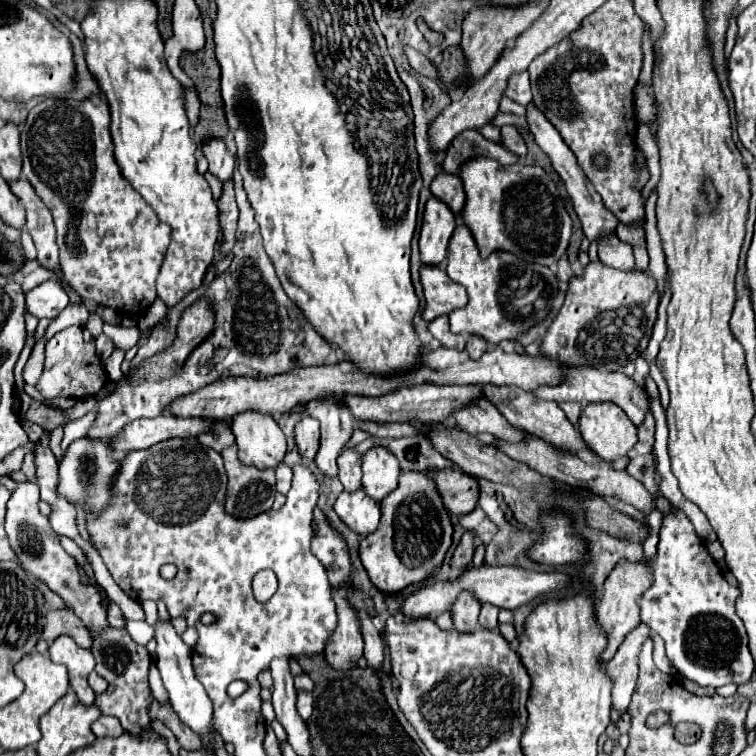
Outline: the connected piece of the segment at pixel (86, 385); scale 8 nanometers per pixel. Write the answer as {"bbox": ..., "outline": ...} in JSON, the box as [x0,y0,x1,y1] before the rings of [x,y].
{"bbox":[35,326,107,398],"outline":[[[69,326],[57,332],[45,346],[45,370],[35,388],[43,398],[83,398],[95,396],[107,384],[107,372],[101,358],[95,352],[95,338],[83,326]]]}

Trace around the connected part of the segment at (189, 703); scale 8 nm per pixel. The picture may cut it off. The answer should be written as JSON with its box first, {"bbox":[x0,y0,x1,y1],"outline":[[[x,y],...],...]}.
{"bbox":[155,622,217,754],"outline":[[[159,622],[155,624],[155,638],[157,638],[157,650],[155,650],[157,668],[161,672],[165,688],[169,692],[173,710],[183,720],[183,724],[187,724],[193,732],[197,732],[201,736],[203,748],[207,748],[211,754],[215,754],[213,734],[217,734],[217,730],[213,726],[213,708],[211,708],[211,700],[209,700],[205,688],[195,678],[195,672],[191,666],[191,648],[183,644],[183,640],[175,634],[175,630],[169,622],[167,624],[159,624]]]}

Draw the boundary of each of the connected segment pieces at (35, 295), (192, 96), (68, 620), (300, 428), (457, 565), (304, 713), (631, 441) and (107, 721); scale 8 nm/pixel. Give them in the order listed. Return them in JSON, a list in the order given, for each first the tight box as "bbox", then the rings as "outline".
[{"bbox":[27,280,69,318],"outline":[[[47,280],[35,286],[27,296],[27,310],[37,318],[57,318],[69,304],[65,286],[59,280]]]},{"bbox":[185,88,200,127],"outline":[[[185,88],[185,110],[191,127],[199,121],[200,100],[194,88]]]},{"bbox":[43,610,91,650],"outline":[[[53,610],[45,616],[43,638],[51,644],[61,634],[71,636],[77,642],[77,646],[81,646],[81,648],[87,648],[87,650],[91,648],[91,634],[89,634],[87,626],[83,622],[79,622],[79,618],[75,618],[73,612],[69,612],[69,610]]]},{"bbox":[295,414,319,460],"outline":[[[303,414],[303,418],[295,426],[295,440],[299,454],[307,460],[313,460],[319,450],[319,420]]]},{"bbox":[451,532,475,572],"outline":[[[465,532],[461,542],[459,542],[459,546],[453,552],[453,558],[451,558],[453,572],[463,572],[465,568],[471,566],[473,550],[475,550],[475,534],[473,532]]]},{"bbox":[296,691,314,720],"outline":[[[297,691],[296,708],[303,720],[308,720],[313,712],[314,698],[311,693]]]},{"bbox":[579,402,637,462],"outline":[[[611,402],[587,404],[581,410],[579,432],[585,444],[605,462],[627,456],[637,442],[637,426]]]},{"bbox":[93,716,125,738],"outline":[[[101,716],[97,722],[93,722],[93,734],[97,738],[105,738],[105,736],[121,736],[125,730],[121,728],[119,720],[115,716]]]}]

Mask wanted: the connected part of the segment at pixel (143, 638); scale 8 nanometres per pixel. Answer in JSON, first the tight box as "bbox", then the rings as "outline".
{"bbox":[125,618,154,646],"outline":[[[125,618],[125,629],[139,645],[145,646],[154,637],[153,627],[143,621],[132,621]]]}

